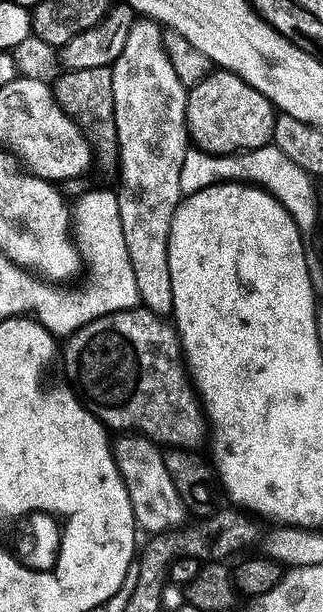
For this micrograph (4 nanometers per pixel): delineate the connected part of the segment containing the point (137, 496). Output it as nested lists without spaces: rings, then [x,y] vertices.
[[[124,435],[121,436],[121,438],[122,439],[120,441],[117,440],[114,445],[116,465],[119,467],[123,481],[127,485],[131,506],[134,507],[137,526],[143,532],[144,530],[148,531],[147,534],[150,535],[165,534],[166,532],[181,528],[186,523],[184,521],[186,519],[186,515],[188,515],[188,508],[173,484],[170,473],[168,473],[163,450],[147,437],[141,437],[139,435]]]

